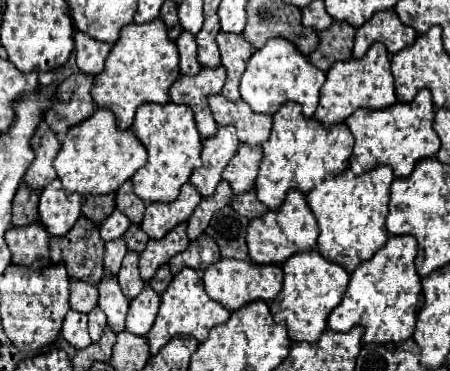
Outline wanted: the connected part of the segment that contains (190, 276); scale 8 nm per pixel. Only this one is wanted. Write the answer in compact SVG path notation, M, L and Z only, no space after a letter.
M182 268L172 278L166 292L162 294L158 318L156 318L152 330L146 336L148 346L150 346L150 354L156 354L172 336L194 336L194 338L198 338L198 342L204 342L210 328L224 324L228 318L230 318L230 312L224 310L224 306L216 304L212 298L208 298L204 284L202 284L202 276L198 274L198 270Z

